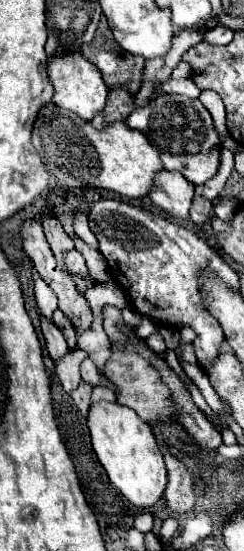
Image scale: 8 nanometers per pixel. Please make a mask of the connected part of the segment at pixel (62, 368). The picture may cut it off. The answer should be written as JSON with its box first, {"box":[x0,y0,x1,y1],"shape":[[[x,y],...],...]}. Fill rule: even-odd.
{"box":[56,350,84,394],"shape":[[[72,350],[68,352],[64,358],[60,358],[56,362],[56,376],[62,384],[62,388],[72,394],[74,386],[78,386],[82,382],[82,376],[80,376],[80,362],[84,360],[84,352],[78,352],[78,350]]]}

